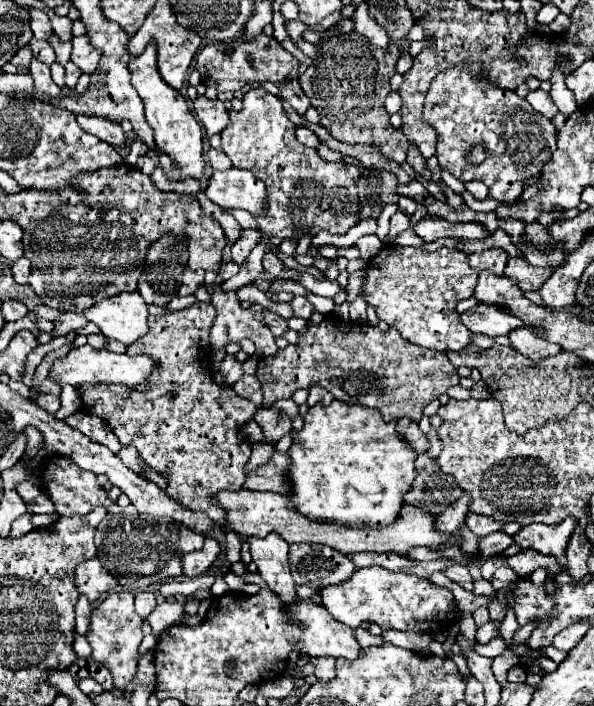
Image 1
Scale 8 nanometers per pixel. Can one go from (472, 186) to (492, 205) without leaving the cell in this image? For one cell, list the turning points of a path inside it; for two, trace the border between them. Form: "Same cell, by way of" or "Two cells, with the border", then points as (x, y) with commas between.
Two cells, with the border (465, 190), (469, 191), (479, 201), (483, 201), (489, 196)

